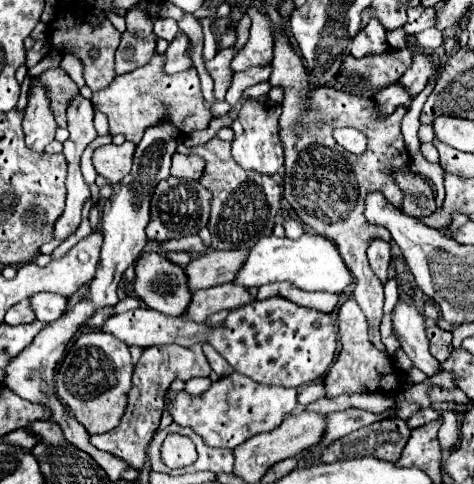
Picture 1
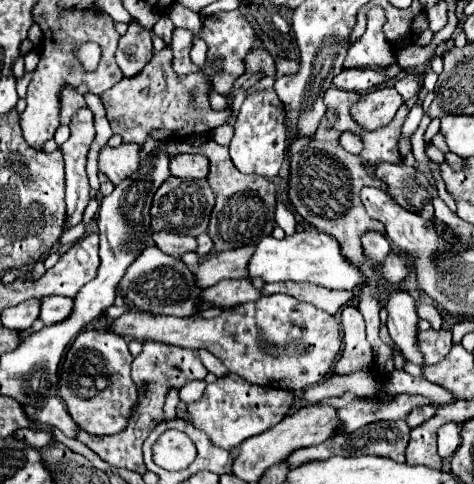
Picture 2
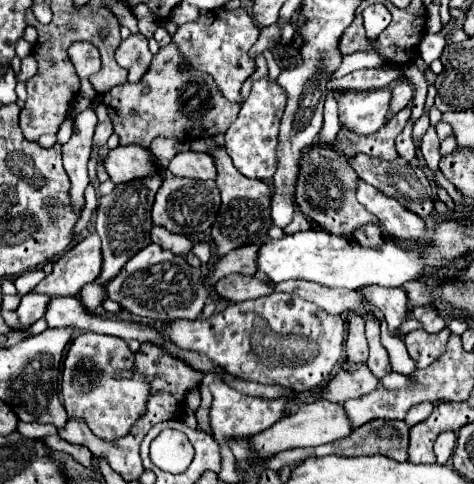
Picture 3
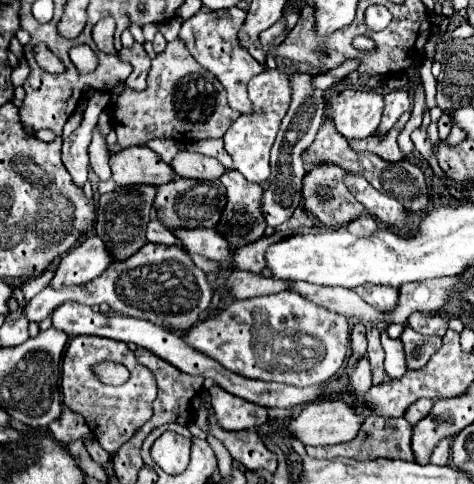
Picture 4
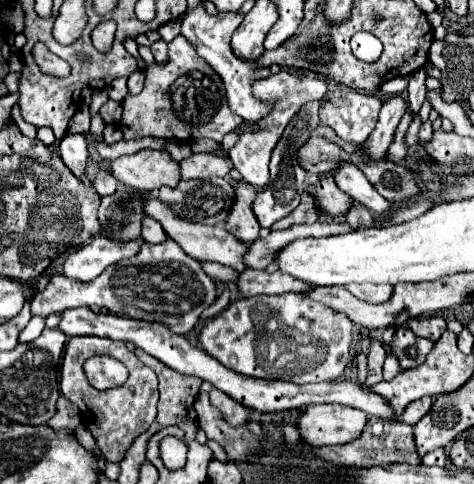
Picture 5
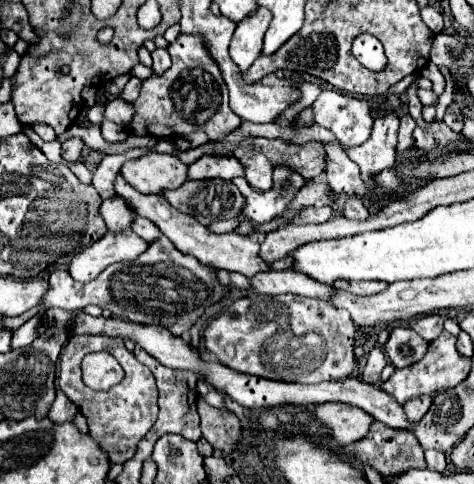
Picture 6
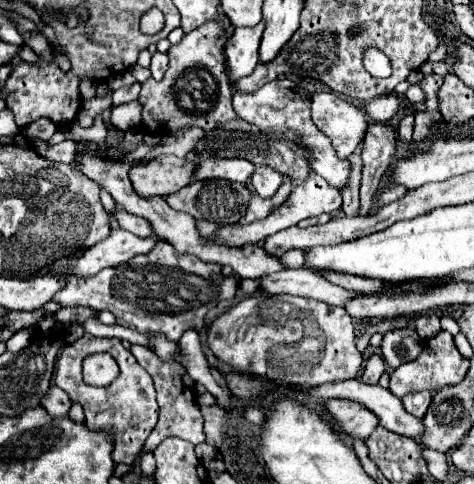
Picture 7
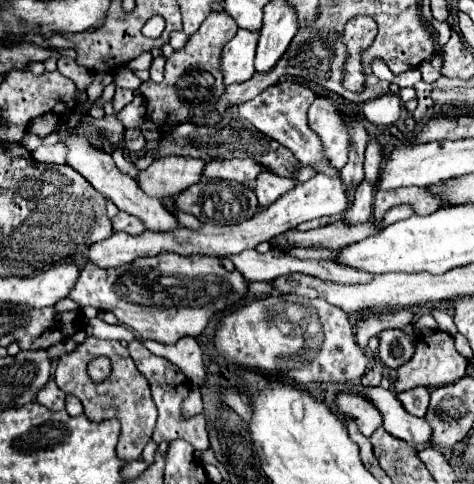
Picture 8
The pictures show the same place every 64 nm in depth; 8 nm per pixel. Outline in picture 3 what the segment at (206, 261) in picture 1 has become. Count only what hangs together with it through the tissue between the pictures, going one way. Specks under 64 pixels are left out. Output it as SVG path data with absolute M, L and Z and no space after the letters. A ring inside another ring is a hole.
M248 244L244 248L236 248L228 252L224 258L216 262L216 268L210 272L210 276L204 280L204 284L214 284L220 278L228 274L256 274L256 256L258 256L260 244Z

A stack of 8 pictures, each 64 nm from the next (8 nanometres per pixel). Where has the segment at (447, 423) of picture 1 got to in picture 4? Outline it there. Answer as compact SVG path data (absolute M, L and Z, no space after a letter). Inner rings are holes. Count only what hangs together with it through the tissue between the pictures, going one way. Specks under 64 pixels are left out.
M444 438L444 440L434 448L434 452L432 452L432 456L430 456L430 462L432 462L432 464L444 466L444 464L448 462L448 458L450 458L450 440L452 440L452 438Z

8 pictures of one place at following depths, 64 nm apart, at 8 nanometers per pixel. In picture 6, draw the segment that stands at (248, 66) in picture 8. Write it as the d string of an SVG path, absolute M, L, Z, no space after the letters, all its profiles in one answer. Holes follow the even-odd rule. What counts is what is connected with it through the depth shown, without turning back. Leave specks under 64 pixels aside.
M258 8L256 16L244 20L236 26L236 32L230 42L230 56L238 64L240 72L246 72L248 66L260 56L262 52L262 38L272 20L272 14L266 8Z

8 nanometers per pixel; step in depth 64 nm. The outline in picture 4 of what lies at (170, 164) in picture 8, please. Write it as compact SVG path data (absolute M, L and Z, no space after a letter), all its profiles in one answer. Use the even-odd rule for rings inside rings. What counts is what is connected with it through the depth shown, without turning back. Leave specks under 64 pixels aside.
M132 146L120 150L118 154L112 154L110 168L112 168L112 180L118 186L132 186L132 184L162 186L174 178L172 166L166 164L160 158L160 154L156 154L148 146Z

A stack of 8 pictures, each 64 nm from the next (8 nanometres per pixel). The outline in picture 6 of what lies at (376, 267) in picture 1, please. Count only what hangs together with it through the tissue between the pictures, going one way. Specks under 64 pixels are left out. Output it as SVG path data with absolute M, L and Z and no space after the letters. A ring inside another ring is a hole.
M348 196L342 214L344 214L346 218L350 218L350 220L366 220L366 218L370 216L368 208L364 206L364 202L362 202L358 196Z

